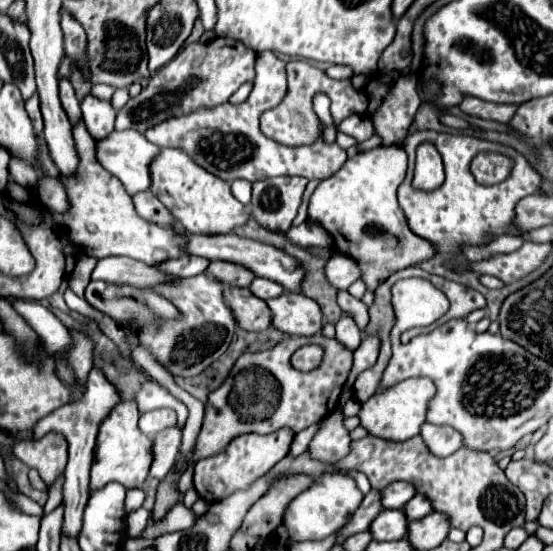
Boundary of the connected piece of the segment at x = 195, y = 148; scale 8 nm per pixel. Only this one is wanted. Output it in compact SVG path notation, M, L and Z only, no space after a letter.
M266 50L260 52L260 70L256 70L256 82L248 100L240 104L226 102L212 108L198 108L186 116L164 120L160 126L150 128L144 136L160 148L184 150L198 166L226 182L236 178L256 182L270 176L304 176L308 180L326 180L344 166L346 154L338 144L324 142L324 124L320 124L320 138L308 146L284 146L272 142L260 130L262 112L276 108L284 100L286 92L286 62Z

